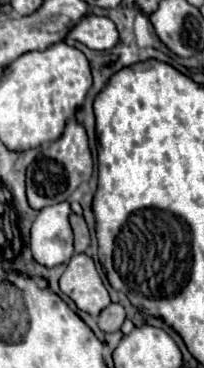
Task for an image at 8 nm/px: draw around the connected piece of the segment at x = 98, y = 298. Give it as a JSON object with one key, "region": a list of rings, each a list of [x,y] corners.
{"region":[[[75,254],[69,260],[65,272],[61,274],[59,286],[63,294],[67,294],[81,310],[89,312],[91,316],[97,316],[111,304],[109,292],[97,274],[95,262],[87,254]]]}

